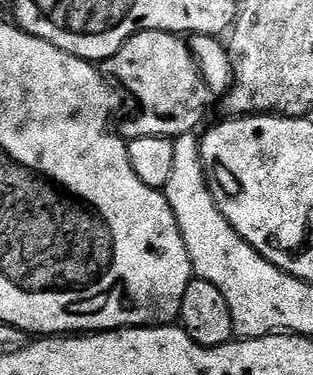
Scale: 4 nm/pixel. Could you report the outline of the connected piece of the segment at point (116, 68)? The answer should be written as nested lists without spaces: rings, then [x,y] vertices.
[[[138,31],[123,45],[123,49],[119,49],[119,53],[104,60],[103,67],[108,78],[114,84],[121,83],[122,89],[137,102],[129,107],[129,119],[115,123],[122,139],[176,137],[198,130],[196,127],[205,115],[211,92],[203,81],[188,42],[180,34]]]

